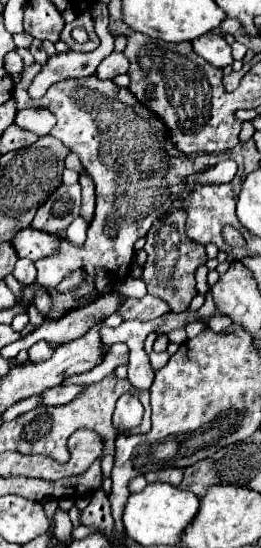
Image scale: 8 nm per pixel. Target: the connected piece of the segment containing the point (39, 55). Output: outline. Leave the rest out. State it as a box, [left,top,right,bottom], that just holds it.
[30,39,48,66]

